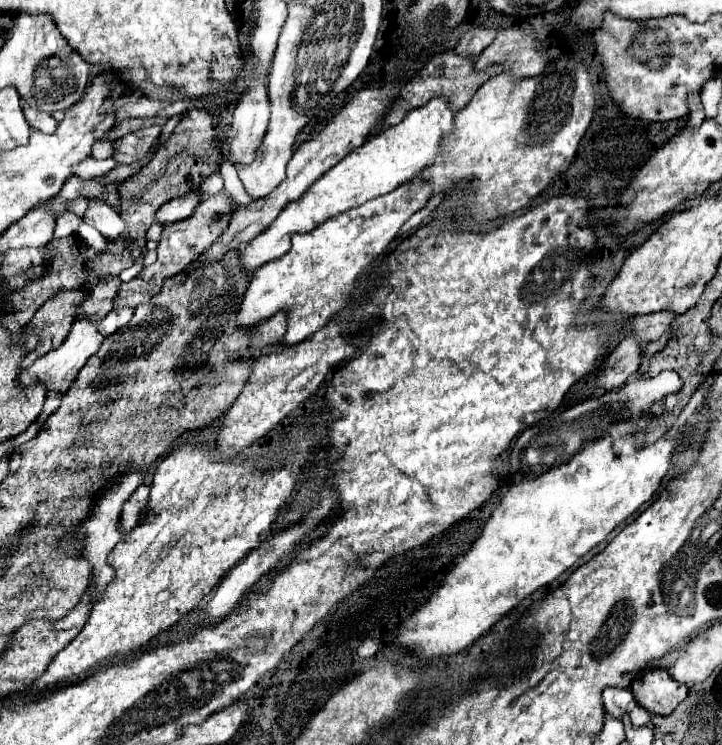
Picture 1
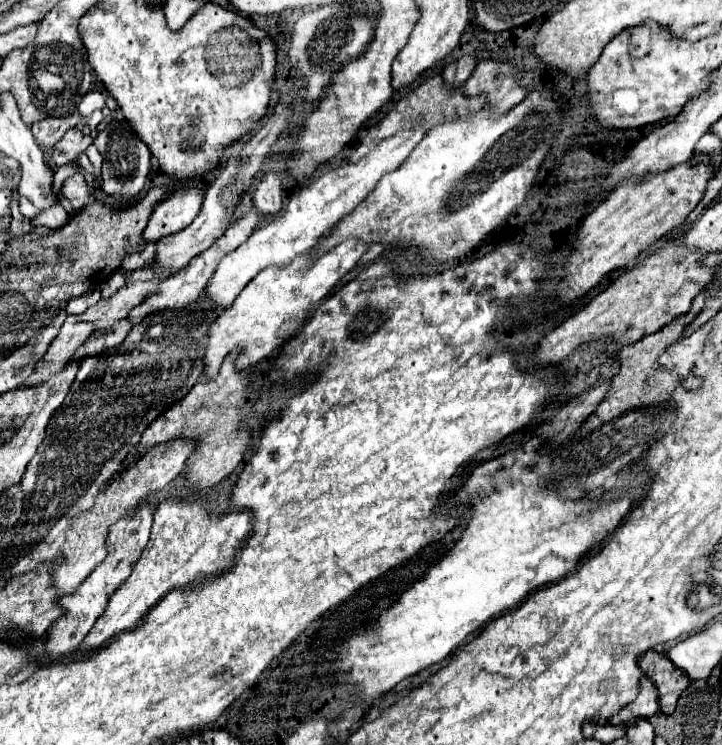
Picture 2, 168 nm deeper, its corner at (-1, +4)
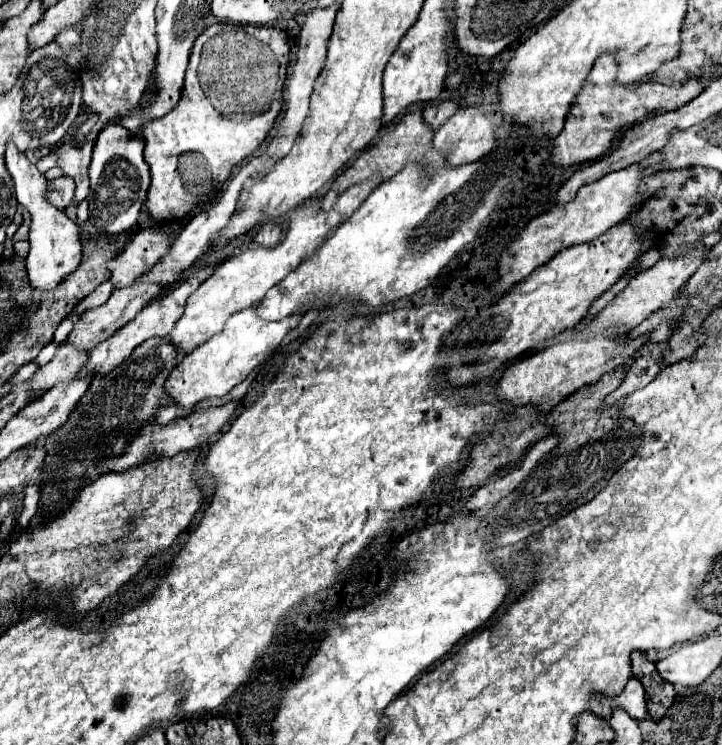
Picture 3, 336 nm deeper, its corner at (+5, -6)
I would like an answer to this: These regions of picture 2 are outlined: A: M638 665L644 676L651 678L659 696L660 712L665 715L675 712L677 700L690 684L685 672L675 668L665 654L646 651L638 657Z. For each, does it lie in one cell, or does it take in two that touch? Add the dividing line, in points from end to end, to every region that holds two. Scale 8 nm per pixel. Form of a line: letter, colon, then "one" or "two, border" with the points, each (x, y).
A: one

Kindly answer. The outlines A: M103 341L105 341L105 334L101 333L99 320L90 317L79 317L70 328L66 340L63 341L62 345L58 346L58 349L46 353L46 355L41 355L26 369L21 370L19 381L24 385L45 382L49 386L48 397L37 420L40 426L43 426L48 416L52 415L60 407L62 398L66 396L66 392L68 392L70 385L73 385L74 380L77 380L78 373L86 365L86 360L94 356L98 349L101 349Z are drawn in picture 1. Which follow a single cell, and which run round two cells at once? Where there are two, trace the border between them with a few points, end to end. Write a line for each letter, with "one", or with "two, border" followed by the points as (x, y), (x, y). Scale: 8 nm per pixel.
A: one

